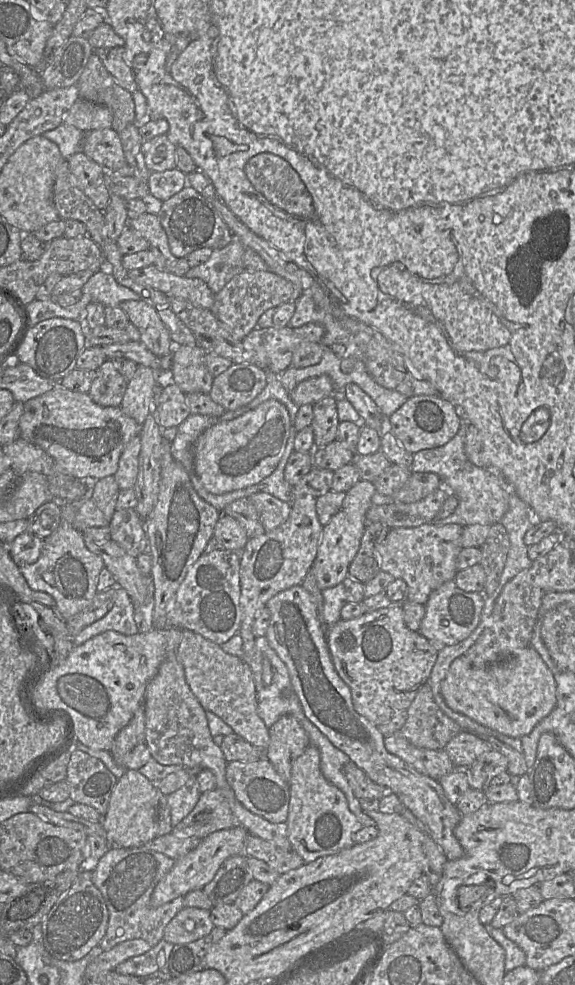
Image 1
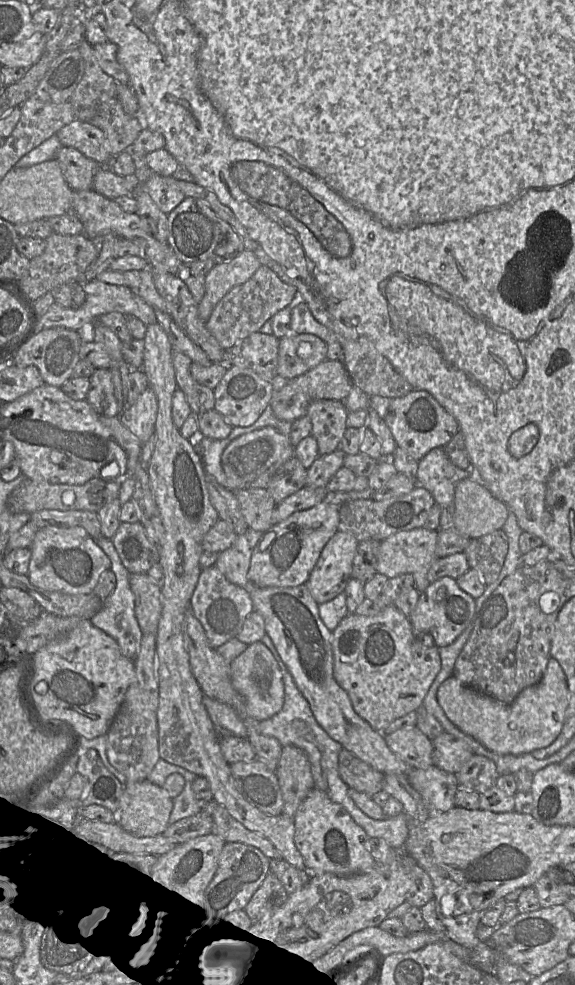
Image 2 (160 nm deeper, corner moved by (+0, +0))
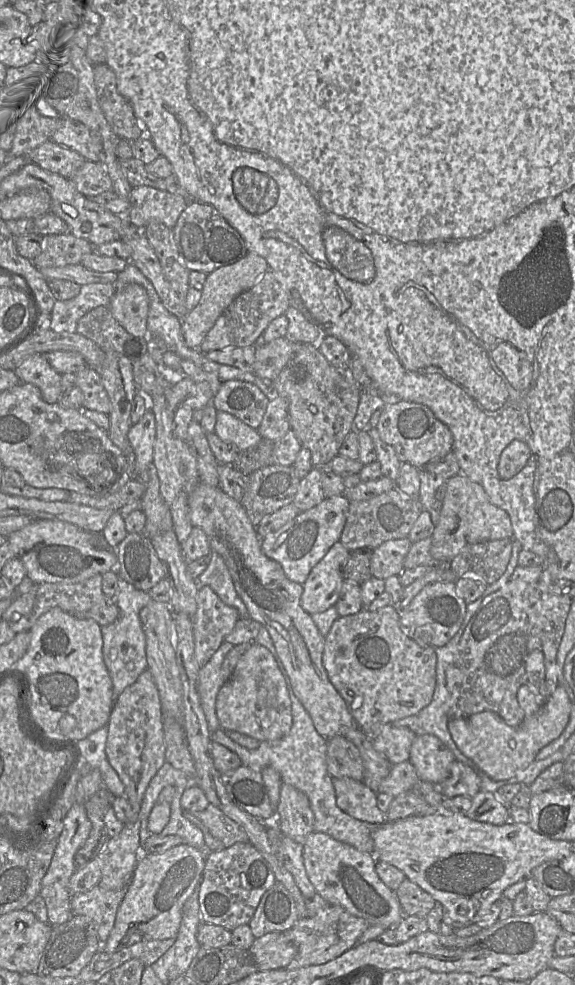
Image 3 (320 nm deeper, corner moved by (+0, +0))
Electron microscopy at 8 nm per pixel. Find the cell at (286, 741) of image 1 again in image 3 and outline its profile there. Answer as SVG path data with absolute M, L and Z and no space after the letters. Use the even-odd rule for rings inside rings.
M286 783L281 785L275 819L282 835L300 844L314 831L314 814L307 796Z

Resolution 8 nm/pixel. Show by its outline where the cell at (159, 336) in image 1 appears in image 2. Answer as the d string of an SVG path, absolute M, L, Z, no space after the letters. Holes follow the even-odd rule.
M158 322L147 325L143 341L142 370L158 403L155 446L146 470L165 528L164 539L159 545L159 564L163 569L164 583L161 587L162 613L156 637L159 755L171 764L205 777L216 802L224 806L245 828L268 839L281 853L283 860L303 870L304 860L294 843L293 819L283 814L270 816L263 813L238 791L230 764L225 760L220 748L221 737L206 710L203 703L204 694L190 667L183 636L183 621L202 570L199 560L204 552L203 538L220 517L210 501L206 472L200 451L196 447L196 440L182 437L173 423L172 398L177 390L177 383L171 358L172 345Z

